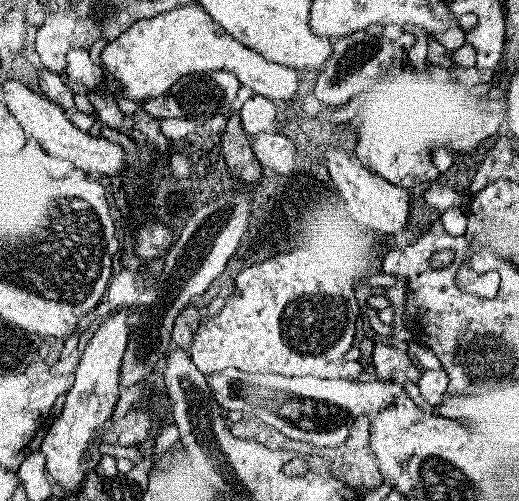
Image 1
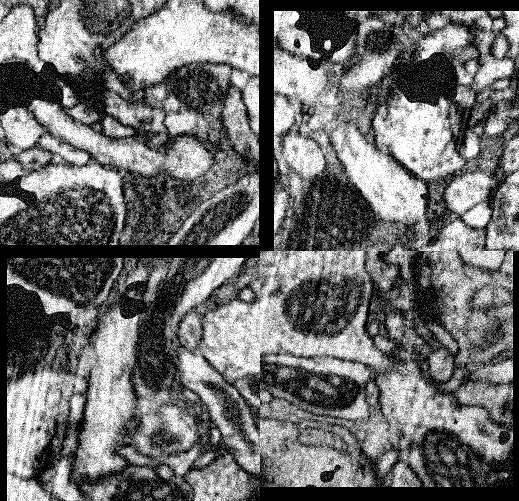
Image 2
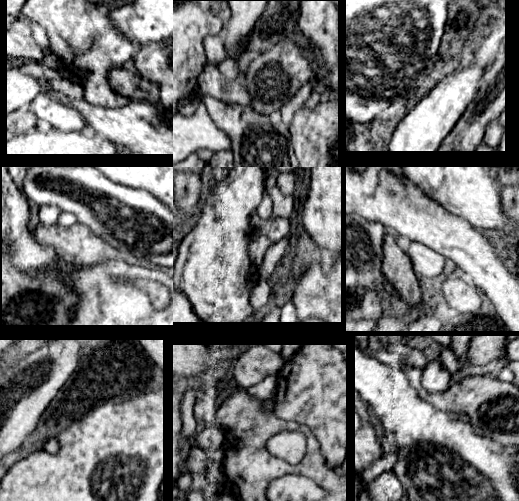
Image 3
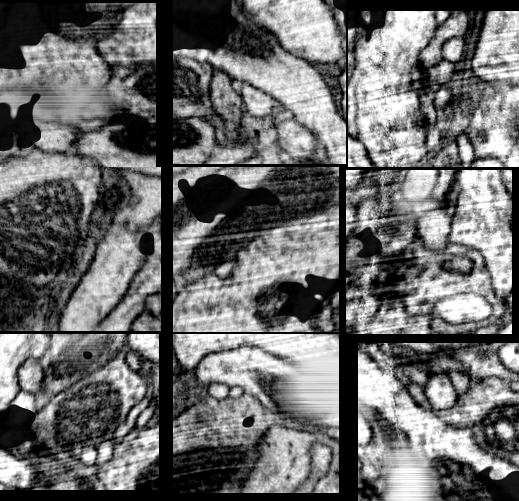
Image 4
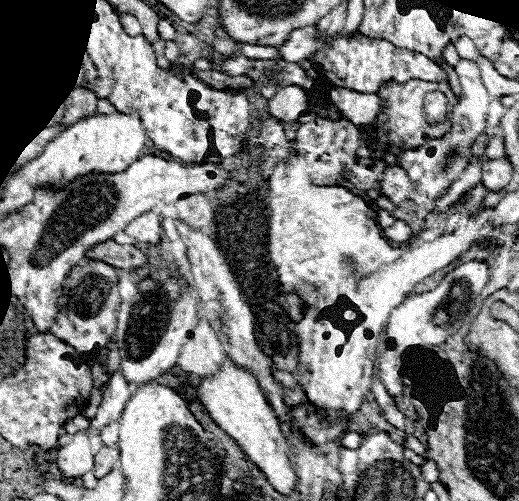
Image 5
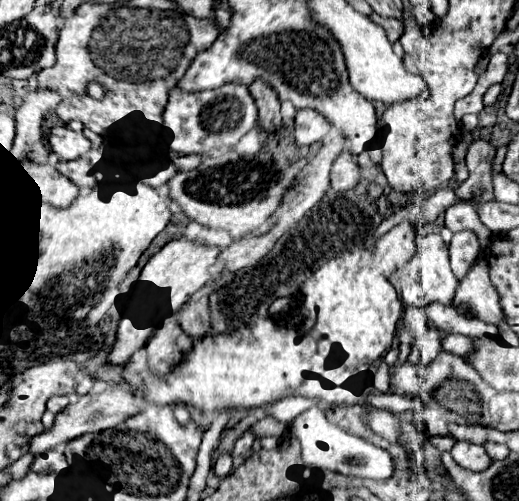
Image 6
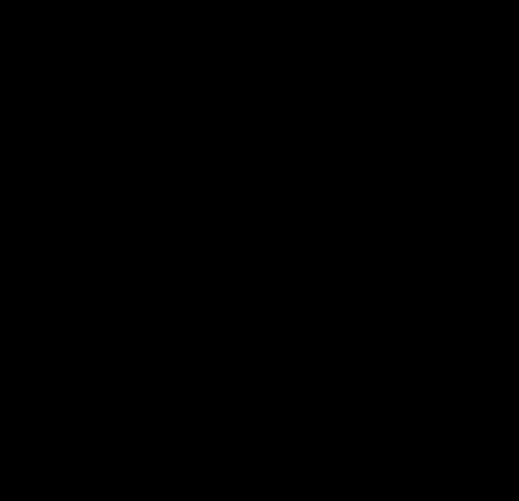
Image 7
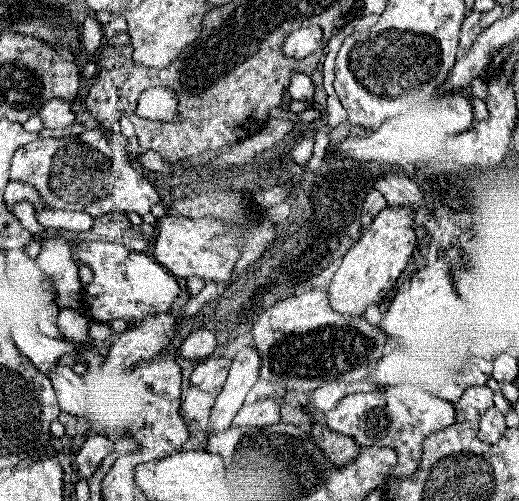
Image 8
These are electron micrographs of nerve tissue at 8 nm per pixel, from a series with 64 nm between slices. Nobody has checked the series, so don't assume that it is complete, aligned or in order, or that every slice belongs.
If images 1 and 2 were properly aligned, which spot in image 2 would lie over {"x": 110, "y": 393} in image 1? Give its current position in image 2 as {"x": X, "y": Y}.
{"x": 133, "y": 399}

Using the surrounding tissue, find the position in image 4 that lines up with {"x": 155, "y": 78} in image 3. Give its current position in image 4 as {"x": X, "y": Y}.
{"x": 127, "y": 102}

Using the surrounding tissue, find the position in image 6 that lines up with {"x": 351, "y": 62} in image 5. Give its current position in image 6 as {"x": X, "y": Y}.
{"x": 514, "y": 254}

